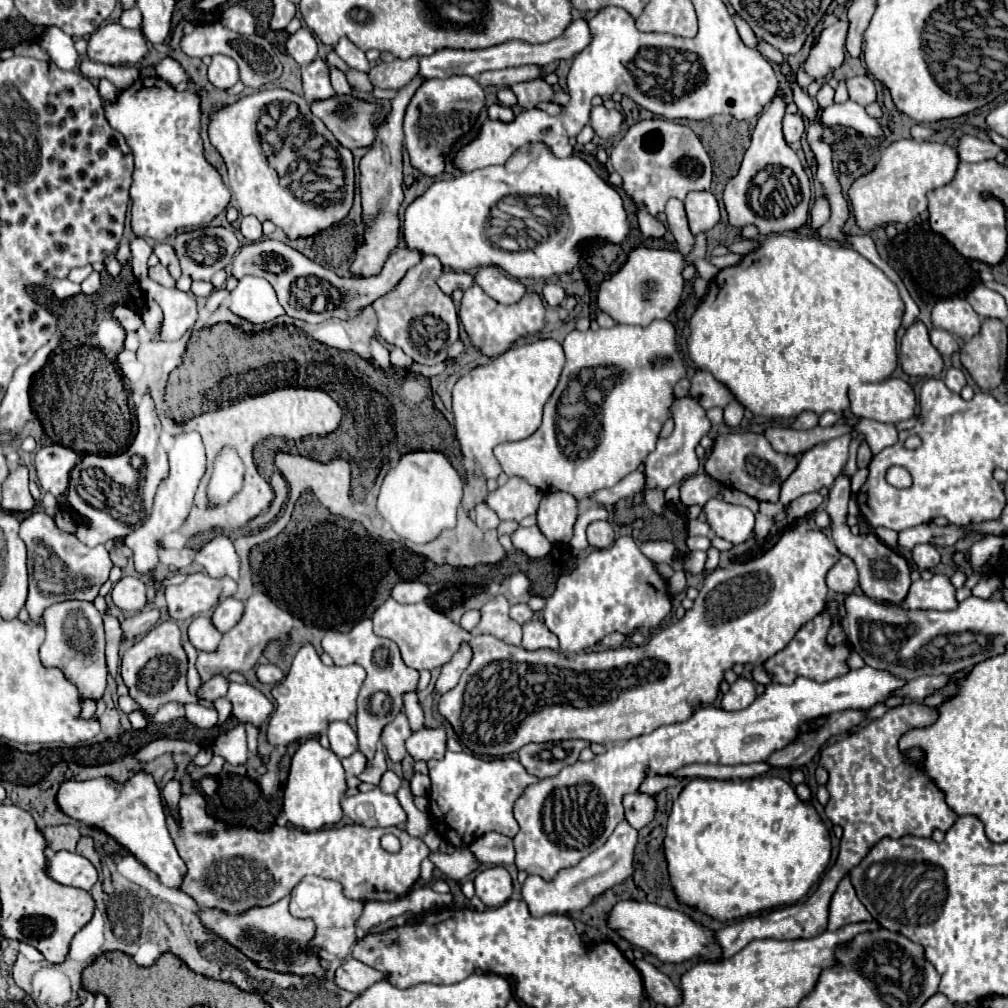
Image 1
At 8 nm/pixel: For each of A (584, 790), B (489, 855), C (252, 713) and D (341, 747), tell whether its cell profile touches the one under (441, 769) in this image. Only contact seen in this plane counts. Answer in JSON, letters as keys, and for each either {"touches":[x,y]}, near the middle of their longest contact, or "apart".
{"A":{"touches":[513,805]},"B":{"touches":[488,832]},"C":"apart","D":"apart"}

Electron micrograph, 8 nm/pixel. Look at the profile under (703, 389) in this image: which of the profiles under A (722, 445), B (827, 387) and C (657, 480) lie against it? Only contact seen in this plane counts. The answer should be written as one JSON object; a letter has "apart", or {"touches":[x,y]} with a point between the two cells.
{"A":"apart","B":{"touches":[719,381]},"C":{"touches":[698,401]}}

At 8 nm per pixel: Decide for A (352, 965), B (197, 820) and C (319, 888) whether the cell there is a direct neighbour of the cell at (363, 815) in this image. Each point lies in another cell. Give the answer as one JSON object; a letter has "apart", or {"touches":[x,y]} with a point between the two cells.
{"A":"apart","B":{"touches":[374,826]},"C":"apart"}

